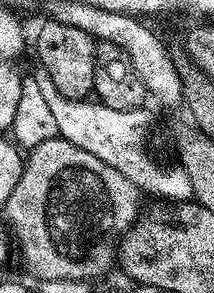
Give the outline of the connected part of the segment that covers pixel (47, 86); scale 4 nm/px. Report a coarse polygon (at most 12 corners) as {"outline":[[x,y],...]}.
{"outline":[[46,67],[30,78],[61,138],[94,153],[141,192],[193,198],[178,163],[150,153],[149,108],[73,100]]}

